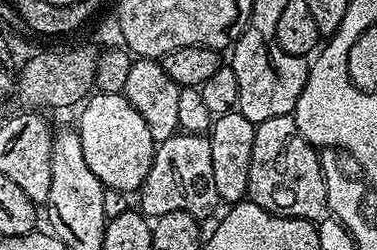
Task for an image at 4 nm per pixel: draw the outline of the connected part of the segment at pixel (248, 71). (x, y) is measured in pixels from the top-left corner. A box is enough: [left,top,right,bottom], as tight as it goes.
[230,34,309,124]

